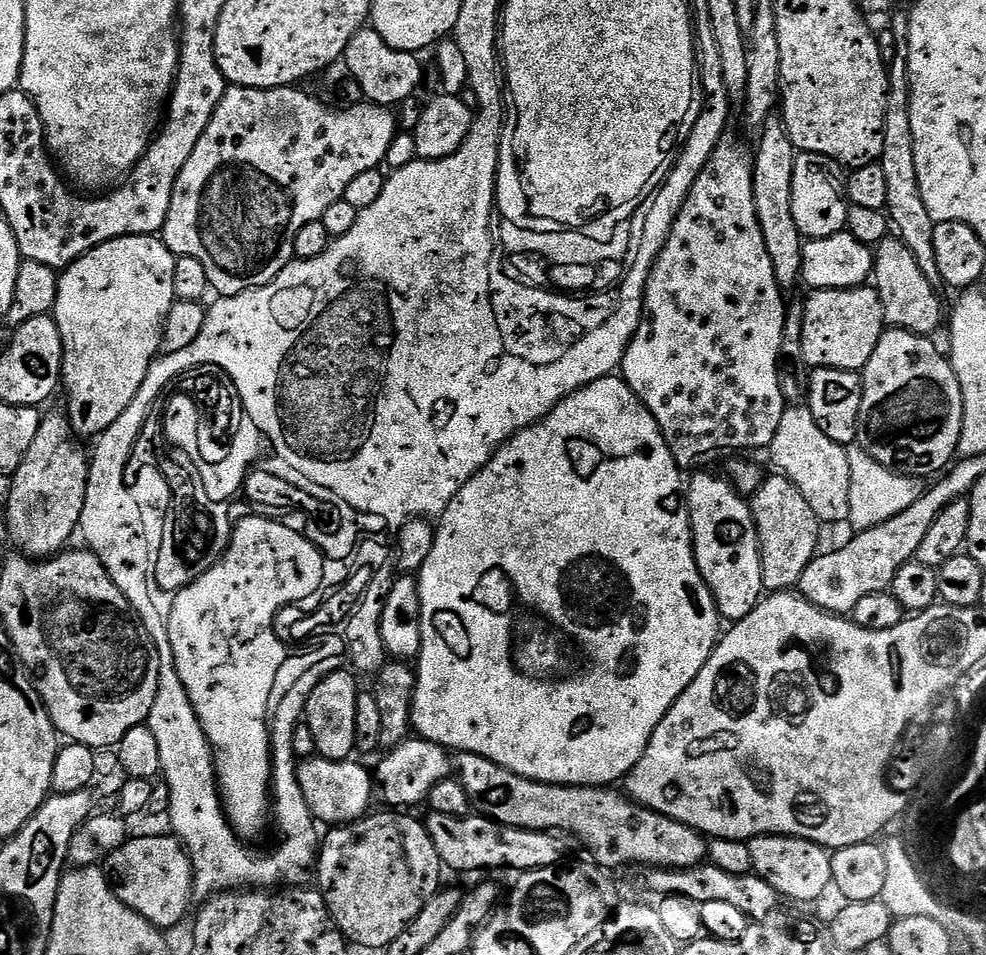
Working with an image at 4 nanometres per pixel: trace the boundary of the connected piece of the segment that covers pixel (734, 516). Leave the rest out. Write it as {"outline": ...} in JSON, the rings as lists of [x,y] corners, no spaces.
{"outline":[[[700,472],[693,480],[689,479],[686,484],[686,503],[692,523],[692,549],[696,551],[698,570],[720,607],[721,617],[725,621],[735,622],[746,618],[746,614],[758,607],[766,589],[762,582],[760,543],[751,503],[733,486],[731,480],[720,476],[712,472]]]}

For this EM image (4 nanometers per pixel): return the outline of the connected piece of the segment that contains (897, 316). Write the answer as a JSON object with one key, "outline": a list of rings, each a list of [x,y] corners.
{"outline":[[[889,234],[874,248],[874,287],[880,295],[885,325],[905,328],[919,336],[931,337],[940,328],[940,296],[931,288],[914,254],[895,235]]]}

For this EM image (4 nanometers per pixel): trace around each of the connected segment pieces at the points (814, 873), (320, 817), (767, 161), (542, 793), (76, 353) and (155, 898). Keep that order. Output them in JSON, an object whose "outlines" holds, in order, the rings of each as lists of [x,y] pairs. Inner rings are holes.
{"outlines":[[[[753,836],[747,843],[755,875],[763,878],[765,885],[773,893],[781,892],[792,900],[816,900],[827,888],[833,887],[832,856],[829,849],[823,848],[821,844],[800,840],[797,836]]],[[[321,756],[313,759],[301,759],[296,765],[296,774],[298,776],[298,786],[302,790],[302,798],[306,798],[306,806],[310,806],[310,814],[313,820],[321,825],[339,826],[342,824],[352,824],[356,820],[363,820],[369,815],[373,807],[372,796],[374,800],[374,776],[371,771],[368,772],[360,764],[355,764],[355,759],[347,760],[327,760]]],[[[769,119],[759,133],[760,145],[754,148],[752,161],[752,185],[754,186],[754,206],[758,210],[758,222],[762,226],[762,238],[766,238],[766,250],[770,253],[770,262],[774,264],[774,278],[780,284],[781,289],[789,290],[801,279],[800,267],[802,266],[802,237],[798,230],[798,222],[794,222],[794,210],[792,209],[792,187],[794,186],[794,162],[798,150],[788,137],[788,131],[784,129],[779,119]]],[[[473,752],[459,753],[454,764],[459,782],[479,815],[515,828],[555,832],[568,838],[577,836],[601,869],[624,868],[627,864],[644,864],[645,869],[692,868],[705,863],[708,844],[701,833],[636,803],[623,791],[615,792],[615,787],[543,784],[514,774]]],[[[159,235],[151,236],[123,236],[117,240],[108,240],[105,244],[100,244],[97,248],[91,248],[84,256],[79,256],[73,264],[63,269],[60,276],[60,285],[56,295],[56,307],[54,309],[54,319],[58,326],[58,334],[62,340],[62,350],[64,351],[64,360],[60,363],[60,375],[62,377],[62,396],[68,399],[68,408],[66,415],[68,423],[77,437],[89,436],[95,438],[101,432],[106,431],[111,424],[118,422],[118,418],[134,402],[134,394],[138,394],[145,387],[144,379],[149,379],[150,369],[157,359],[160,349],[160,333],[164,330],[164,320],[168,317],[168,312],[172,305],[176,303],[177,298],[174,294],[174,266],[176,257],[171,250],[166,247],[163,239]]],[[[167,835],[125,839],[102,864],[104,874],[112,886],[112,893],[130,910],[161,930],[174,927],[187,914],[192,882],[192,863],[184,851],[184,845],[175,835]]]]}

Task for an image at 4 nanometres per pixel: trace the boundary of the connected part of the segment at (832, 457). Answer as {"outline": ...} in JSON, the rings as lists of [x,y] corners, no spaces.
{"outline":[[[807,405],[785,407],[768,454],[781,475],[794,482],[823,525],[847,523],[850,512],[850,466],[847,449],[822,433]]]}

